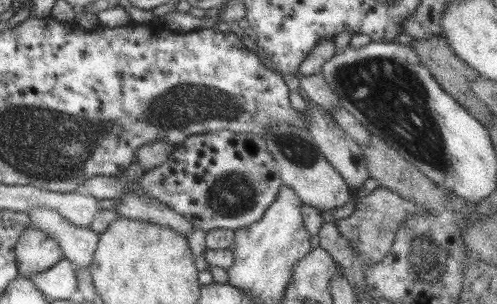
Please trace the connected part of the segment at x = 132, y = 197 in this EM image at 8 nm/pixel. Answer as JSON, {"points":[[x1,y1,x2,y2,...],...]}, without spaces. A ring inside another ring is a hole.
{"points":[[127,193,115,200,117,206,114,211,121,218,133,219,134,221,153,222,161,227,168,227,179,235,191,233,192,225,173,208,157,201,147,194]]}

